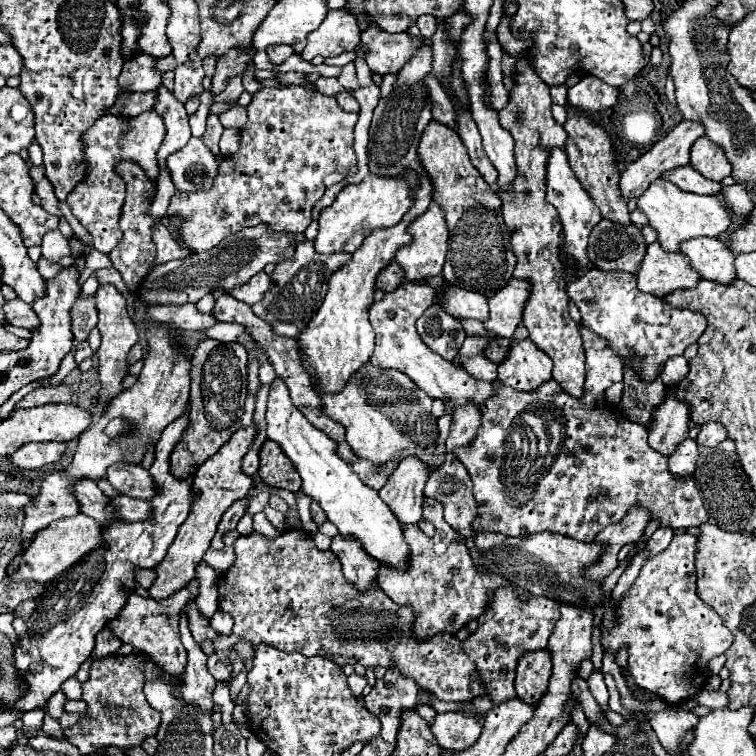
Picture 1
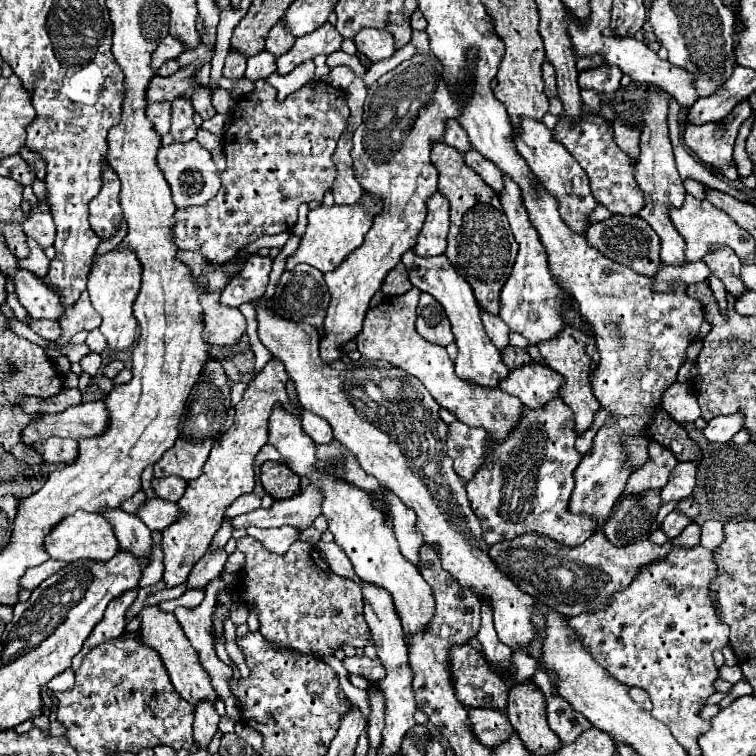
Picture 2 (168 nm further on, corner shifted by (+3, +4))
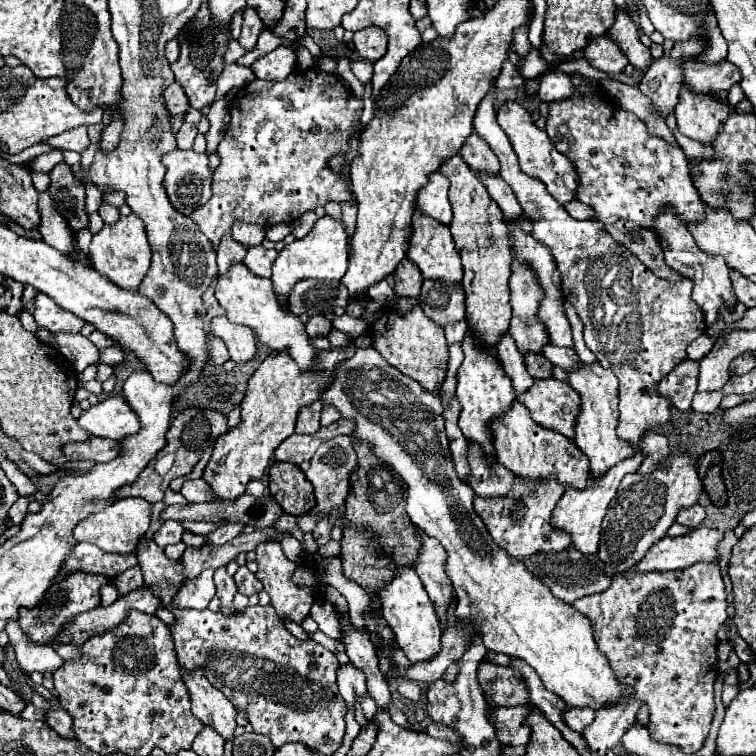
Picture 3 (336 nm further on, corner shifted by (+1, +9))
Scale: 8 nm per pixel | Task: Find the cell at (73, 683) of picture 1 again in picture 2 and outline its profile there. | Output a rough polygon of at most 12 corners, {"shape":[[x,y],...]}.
{"shape":[[66,669],[48,681],[50,691],[66,691],[74,685],[74,671]]}

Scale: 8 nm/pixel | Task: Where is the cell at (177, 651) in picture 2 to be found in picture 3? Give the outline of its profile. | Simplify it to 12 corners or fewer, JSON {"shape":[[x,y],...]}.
{"shape":[[182,668],[192,714],[232,738],[234,704],[202,668]]}

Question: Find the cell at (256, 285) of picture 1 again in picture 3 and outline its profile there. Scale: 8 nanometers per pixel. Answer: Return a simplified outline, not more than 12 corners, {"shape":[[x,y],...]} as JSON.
{"shape":[[252,246],[244,266],[260,278],[272,276],[276,250]]}

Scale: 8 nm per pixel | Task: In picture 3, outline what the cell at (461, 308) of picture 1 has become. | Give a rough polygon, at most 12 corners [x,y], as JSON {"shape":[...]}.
{"shape":[[504,332],[496,344],[498,360],[514,380],[516,396],[534,378],[526,372],[514,338]]}

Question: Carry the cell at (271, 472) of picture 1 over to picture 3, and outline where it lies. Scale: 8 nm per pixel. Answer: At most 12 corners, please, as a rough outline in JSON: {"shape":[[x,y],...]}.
{"shape":[[290,462],[270,466],[270,492],[294,516],[314,506],[312,482]]}

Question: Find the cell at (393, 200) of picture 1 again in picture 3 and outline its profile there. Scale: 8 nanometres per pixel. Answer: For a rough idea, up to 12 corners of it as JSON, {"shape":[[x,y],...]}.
{"shape":[[324,214],[284,246],[272,284],[286,302],[296,280],[340,280],[348,232]]}

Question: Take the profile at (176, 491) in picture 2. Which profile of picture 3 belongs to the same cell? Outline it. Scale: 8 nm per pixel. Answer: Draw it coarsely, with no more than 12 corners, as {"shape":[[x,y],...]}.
{"shape":[[186,480],[180,494],[188,502],[210,502],[210,486]]}

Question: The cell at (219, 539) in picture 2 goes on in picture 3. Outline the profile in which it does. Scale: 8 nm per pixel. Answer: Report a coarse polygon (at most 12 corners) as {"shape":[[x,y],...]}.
{"shape":[[226,566],[214,572],[220,612],[234,614],[234,578]]}

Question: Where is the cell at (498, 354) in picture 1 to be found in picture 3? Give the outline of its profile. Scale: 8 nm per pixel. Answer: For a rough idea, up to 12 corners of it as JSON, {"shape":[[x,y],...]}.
{"shape":[[536,352],[524,354],[532,378],[552,376],[552,362]]}

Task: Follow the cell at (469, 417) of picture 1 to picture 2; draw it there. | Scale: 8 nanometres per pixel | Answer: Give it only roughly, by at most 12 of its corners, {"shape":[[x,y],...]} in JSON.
{"shape":[[460,421],[448,429],[448,457],[468,483],[488,455],[488,433]]}

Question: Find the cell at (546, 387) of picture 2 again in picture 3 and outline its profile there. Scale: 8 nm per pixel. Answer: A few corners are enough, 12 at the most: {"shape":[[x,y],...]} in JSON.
{"shape":[[534,380],[516,400],[568,438],[580,396],[568,382]]}

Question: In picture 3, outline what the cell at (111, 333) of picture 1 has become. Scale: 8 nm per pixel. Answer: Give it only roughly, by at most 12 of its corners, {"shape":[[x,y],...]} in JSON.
{"shape":[[122,216],[90,242],[92,268],[138,290],[150,268],[142,220]]}

